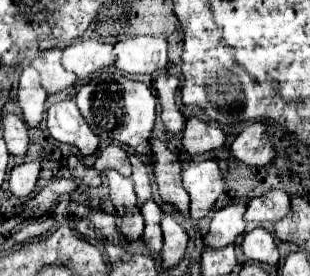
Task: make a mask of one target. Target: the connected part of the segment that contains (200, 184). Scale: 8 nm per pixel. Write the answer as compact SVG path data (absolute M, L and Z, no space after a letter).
M205 160L205 162L185 166L181 176L183 176L183 186L185 186L185 190L187 190L189 198L191 198L191 220L201 220L203 216L207 216L211 212L217 198L225 192L221 170L219 170L215 160Z

